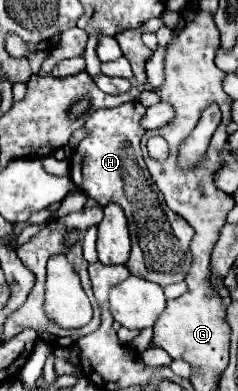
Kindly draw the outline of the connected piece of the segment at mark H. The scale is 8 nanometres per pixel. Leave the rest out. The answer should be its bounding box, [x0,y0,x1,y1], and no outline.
[70,102,194,286]

